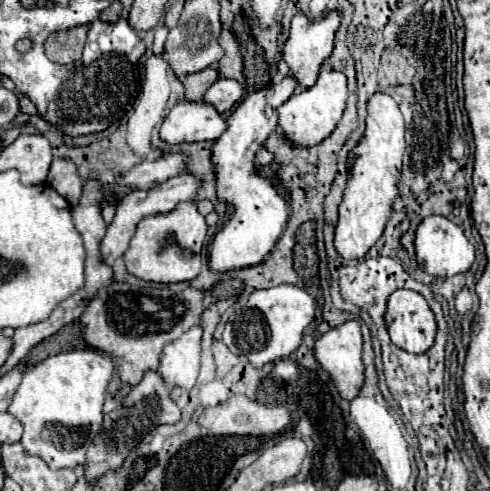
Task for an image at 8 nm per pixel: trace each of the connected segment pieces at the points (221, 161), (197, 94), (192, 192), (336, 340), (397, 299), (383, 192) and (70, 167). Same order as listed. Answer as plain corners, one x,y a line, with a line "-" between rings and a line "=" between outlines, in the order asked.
289,73
283,77
283,81
271,83
247,95
229,115
227,131
213,145
213,163
217,169
217,199
235,207
229,223
223,225
223,229
211,243
209,263
215,271
231,271
263,263
287,225
289,205
277,191
275,183
259,173
255,155
263,147
267,137
277,129
277,107
293,95
297,85
297,79
=
207,67
205,71
187,75
183,79
185,85
185,101
201,101
205,91
219,79
219,71
215,67
=
181,173
181,175
175,175
173,179
167,179
165,183
157,185
157,187
151,187
151,189
145,189
145,191
131,191
129,195
125,195
121,199
121,203
117,205
117,213
115,213
113,223
107,227
107,235
101,241
103,261
113,265
115,259
123,257
123,253
127,251
127,247
131,243
133,231
137,229
137,223
141,219
145,219
149,215
161,215
165,211
173,211
173,207
177,207
177,203
195,201
199,187
201,187
201,179
197,179
195,175
189,175
189,173
=
357,319
345,321
341,327
335,327
327,333
323,333
313,347
315,359
323,365
325,371
329,371
331,379
335,381
341,397
345,399
355,399
365,383
365,367
363,367
363,333
361,333
361,323
=
399,289
387,301
385,321
391,341
415,355
429,351
435,343
437,321
425,297
417,291
=
385,93
371,97
367,107
367,129
363,141
355,147
355,165
349,171
343,201
339,205
339,223
335,227
335,249
343,259
361,259
381,239
389,211
397,197
397,183
401,179
405,155
405,123
403,115
=
65,157
55,159
51,163
47,183
51,187
55,187
73,207
77,205
77,201
81,197
83,179
77,175
77,165
73,163
73,159
65,159

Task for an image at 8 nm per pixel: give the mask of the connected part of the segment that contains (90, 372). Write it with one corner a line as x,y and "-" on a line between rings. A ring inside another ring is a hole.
73,349
51,355
33,365
15,391
9,413
23,423
21,443
51,469
79,467
103,423
105,391
113,377
113,359
97,349

